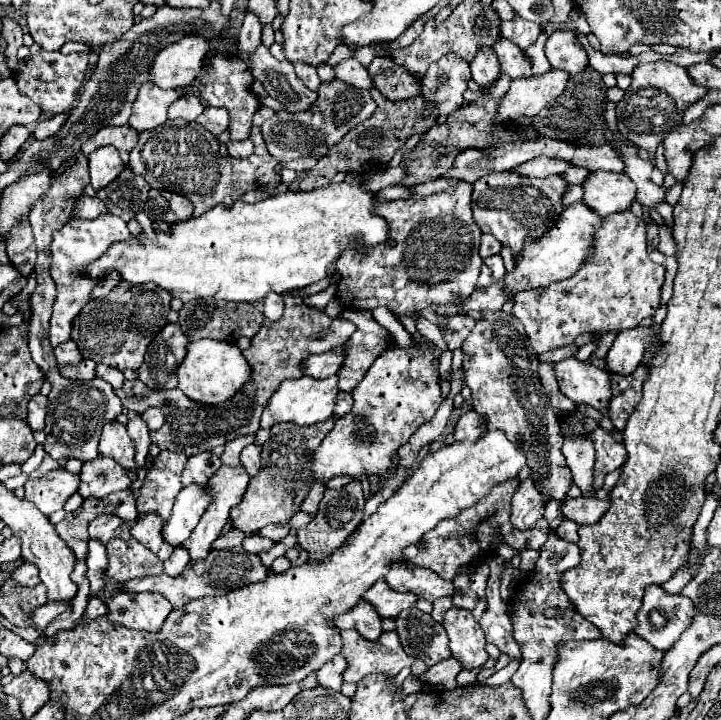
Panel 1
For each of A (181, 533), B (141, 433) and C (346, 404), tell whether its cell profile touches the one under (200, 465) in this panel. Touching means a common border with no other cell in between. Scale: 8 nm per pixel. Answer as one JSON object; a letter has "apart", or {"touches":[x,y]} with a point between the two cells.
{"A":{"touches":[195,484]},"B":"apart","C":"apart"}

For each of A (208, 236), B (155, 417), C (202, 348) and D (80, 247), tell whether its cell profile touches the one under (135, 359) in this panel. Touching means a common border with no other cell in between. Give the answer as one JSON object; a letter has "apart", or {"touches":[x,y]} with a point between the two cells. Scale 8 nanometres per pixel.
{"A":{"touches":[133,285]},"B":"apart","C":"apart","D":{"touches":[76,316]}}

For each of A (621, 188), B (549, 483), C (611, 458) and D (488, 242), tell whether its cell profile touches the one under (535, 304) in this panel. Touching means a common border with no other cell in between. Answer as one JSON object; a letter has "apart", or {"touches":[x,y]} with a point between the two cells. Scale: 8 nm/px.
{"A":{"touches":[616,213]},"B":{"touches":[525,332]},"C":"apart","D":"apart"}

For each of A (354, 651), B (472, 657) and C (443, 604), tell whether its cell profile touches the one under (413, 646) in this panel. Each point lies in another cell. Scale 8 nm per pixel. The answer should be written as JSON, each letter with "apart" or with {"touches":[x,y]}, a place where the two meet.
{"A":{"touches":[403,647]},"B":{"touches":[447,639]},"C":{"touches":[435,619]}}

